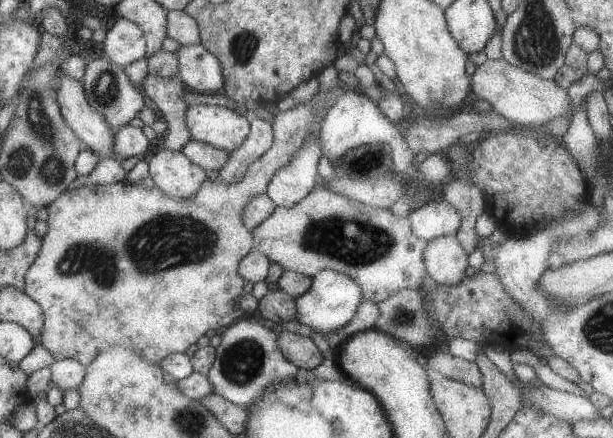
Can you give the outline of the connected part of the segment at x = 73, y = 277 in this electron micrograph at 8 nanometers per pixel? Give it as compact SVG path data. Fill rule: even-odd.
M328 64L323 70L316 75L318 78L319 89L313 98L299 102L287 111L275 111L274 121L271 125L273 129L273 140L271 146L256 160L251 163L242 179L233 184L227 184L216 179L215 174L209 174L208 177L200 184L198 191L186 197L186 199L175 200L168 197L162 190L156 186L144 188L138 184L129 184L127 181L113 184L91 184L66 190L62 192L54 201L51 201L45 208L47 209L47 231L42 237L41 246L26 270L23 277L25 286L23 291L30 297L34 303L40 306L43 311L43 326L41 329L41 345L44 346L53 361L71 359L80 363L85 368L94 356L102 350L112 346L122 346L138 354L143 360L151 364L158 364L159 361L171 353L184 353L186 348L206 331L221 331L229 326L235 320L245 317L245 313L239 308L236 297L242 293L244 280L237 274L238 262L252 249L251 231L242 223L240 213L243 205L256 194L264 192L273 173L277 172L282 166L290 163L291 157L301 148L305 140L310 137L316 138L319 134L322 118L325 116L327 109L336 103L336 100L343 96L351 89L346 87L346 91L339 86L336 78L336 70L332 64Z

